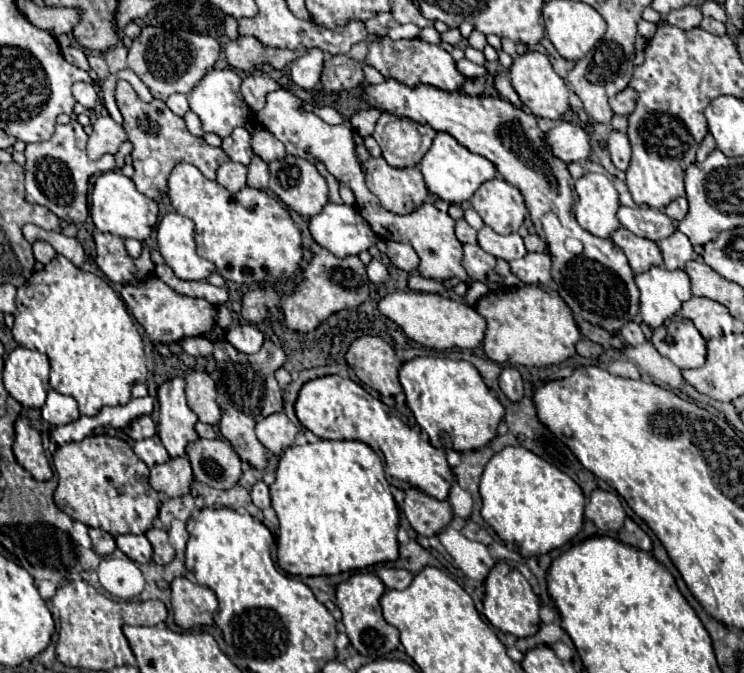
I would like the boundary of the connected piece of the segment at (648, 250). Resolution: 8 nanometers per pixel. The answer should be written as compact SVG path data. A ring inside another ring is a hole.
M618 228L612 234L612 242L624 250L634 274L648 272L652 266L662 266L660 250L658 250L656 242L652 242L652 240L644 240L640 236L628 232L626 228Z

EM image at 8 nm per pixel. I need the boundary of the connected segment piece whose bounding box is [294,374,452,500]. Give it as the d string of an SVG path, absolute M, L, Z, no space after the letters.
M338 374L320 376L308 380L296 398L294 404L296 416L304 428L308 428L318 438L328 440L360 440L366 442L376 452L382 452L386 474L390 484L402 490L418 488L438 500L444 500L450 492L452 472L446 464L444 450L434 448L428 440L420 438L402 418L398 410L388 408L378 398L372 398L360 384Z

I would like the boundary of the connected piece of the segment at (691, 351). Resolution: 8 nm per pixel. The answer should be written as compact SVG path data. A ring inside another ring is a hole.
M670 318L654 330L654 348L678 368L700 368L706 358L706 340L690 320Z

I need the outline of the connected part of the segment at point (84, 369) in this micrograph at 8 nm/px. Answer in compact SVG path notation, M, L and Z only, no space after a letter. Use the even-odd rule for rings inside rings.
M56 256L44 270L34 272L30 280L18 290L14 326L14 340L24 348L34 348L50 358L50 386L78 402L80 414L96 416L104 406L128 404L134 384L146 382L146 362L142 338L126 310L124 300L114 288L92 272L82 272L68 258Z

